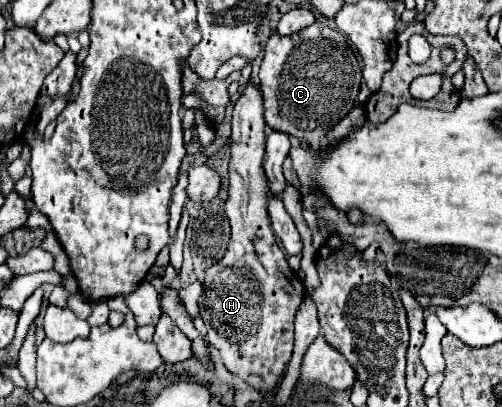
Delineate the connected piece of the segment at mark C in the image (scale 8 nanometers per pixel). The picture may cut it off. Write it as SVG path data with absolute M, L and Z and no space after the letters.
M315 21L287 37L271 35L257 75L265 97L267 125L305 141L311 149L317 149L335 123L351 111L361 85L361 69L349 43L345 39L323 39L321 27Z

